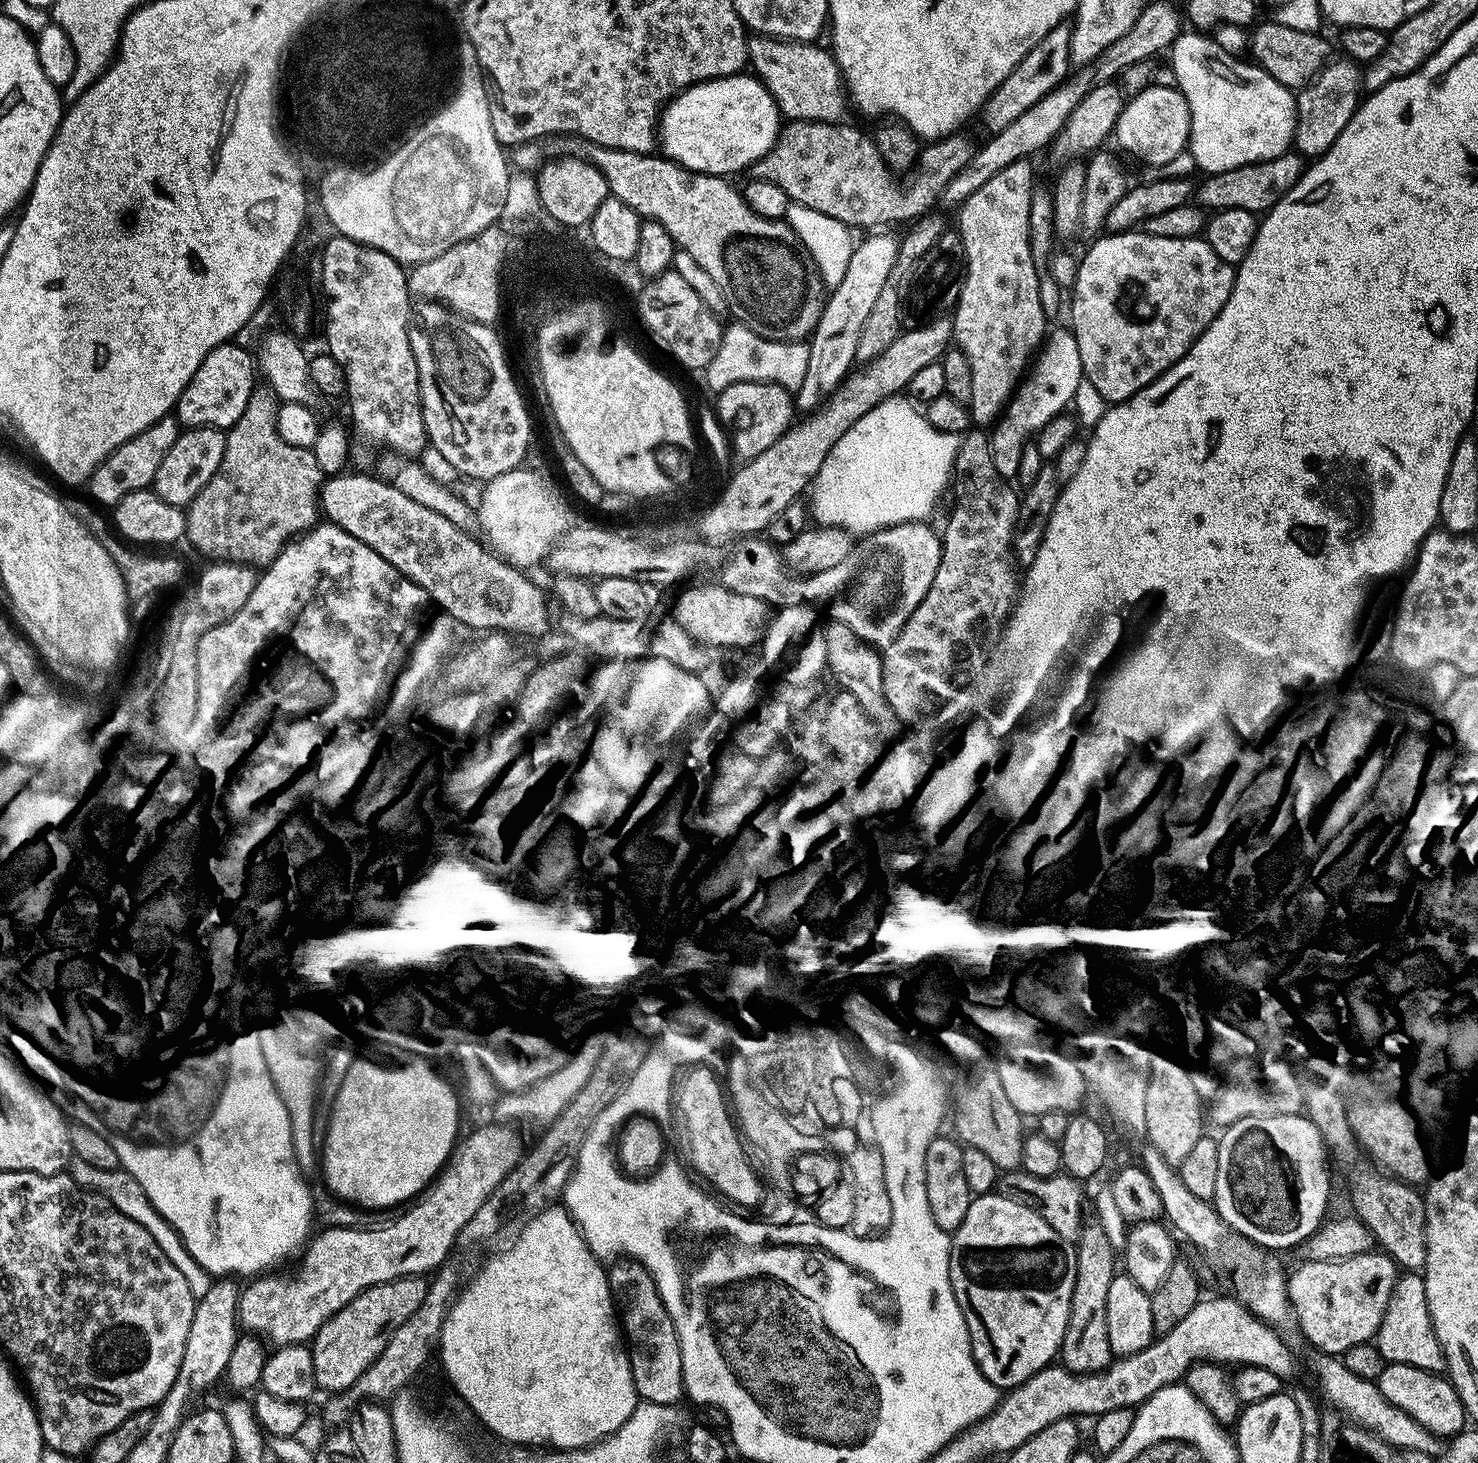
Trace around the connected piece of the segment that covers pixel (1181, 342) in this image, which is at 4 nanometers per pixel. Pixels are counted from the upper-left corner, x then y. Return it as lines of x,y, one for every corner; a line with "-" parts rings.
1133,230
1100,238
1078,260
1078,278
1070,290
1070,329
1081,354
1083,379
1094,382
1098,394
1113,405
1150,386
1188,353
1226,306
1236,268
1218,258
1200,236
1162,238

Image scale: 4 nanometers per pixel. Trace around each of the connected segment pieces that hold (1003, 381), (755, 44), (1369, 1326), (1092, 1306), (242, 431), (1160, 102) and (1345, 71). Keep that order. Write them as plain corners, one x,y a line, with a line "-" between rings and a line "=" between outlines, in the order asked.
1022,159
1006,166
1006,170
998,170
982,190
974,190
958,209
958,231
964,243
966,271
954,304
954,340
970,362
970,374
974,374
970,420
976,426
988,426
1000,411
1005,411
1046,336
1040,276
1036,273
1032,240
1028,237
1032,232
1032,168
1028,164
1031,163
1027,159
=
749,35
748,64
751,71
768,87
768,93
774,98
781,117
793,120
827,120
840,122
845,119
846,89
844,77
840,75
840,67
836,64
836,57
827,47
819,48
820,44
800,43
796,40
779,40
770,36
=
1382,1250
1341,1260
1298,1263
1288,1276
1288,1297
1296,1312
1299,1331
1320,1354
1339,1357
1350,1346
1375,1341
1376,1331
1396,1289
1398,1266
=
1096,1224
1083,1227
1076,1243
1076,1276
1071,1298
1070,1322
1063,1336
1060,1362
1072,1373
1096,1373
1108,1368
1114,1359
1109,1342
1108,1298
1110,1282
1116,1275
1114,1246
1107,1232
=
258,386
253,389
250,402
247,403
246,410
242,412
241,418
238,418
238,422
236,422
232,428
227,429
225,433
227,440
225,453
222,454
221,465
218,466
218,470
215,471
214,477
210,478
209,482
206,482
206,486
198,492
197,498
192,499
185,509
185,516
187,518
185,537
187,543
190,542
200,553
208,556
207,559
216,562
230,559
233,563
245,563
256,568
265,568
278,557
283,547
289,544
294,537
303,535
310,528
315,527
319,521
319,494
323,487
324,473
321,467
318,466
318,460
314,456
311,447
307,445
302,447
294,446
292,443
286,442
279,434
277,428
277,410
279,405
280,401
278,397
276,397
275,393
273,393
269,387
261,386
260,388
260,386
=
1150,87
1125,103
1116,123
1114,140
1126,151
1148,164
1168,164
1188,147
1190,106
1175,88
=
1352,58
1333,59
1311,84
1299,89
1296,96
1295,151
1305,158
1319,158
1336,144
1338,134
1346,130
1350,118
1362,103
1362,68

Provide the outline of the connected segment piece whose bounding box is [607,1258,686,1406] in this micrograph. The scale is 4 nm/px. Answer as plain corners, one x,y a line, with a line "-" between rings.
621,1259
607,1269
608,1285
618,1309
622,1335
628,1349
628,1361
636,1395
646,1404
676,1406
685,1399
684,1375
682,1374
682,1350
678,1346
678,1334
674,1322
658,1294
654,1278
637,1261

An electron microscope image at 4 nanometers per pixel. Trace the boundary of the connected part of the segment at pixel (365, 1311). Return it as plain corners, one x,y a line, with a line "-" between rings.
403,1276
390,1283
364,1288
362,1294
356,1295
338,1314
329,1318
310,1344
316,1386
328,1394
342,1394
352,1388
361,1374
381,1356
398,1326
418,1310
428,1285
425,1277

